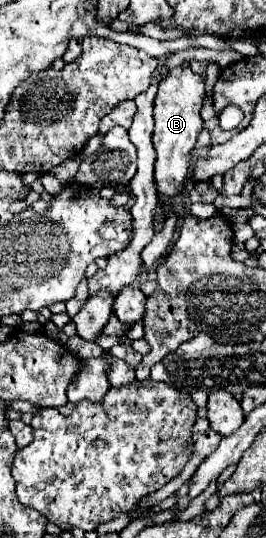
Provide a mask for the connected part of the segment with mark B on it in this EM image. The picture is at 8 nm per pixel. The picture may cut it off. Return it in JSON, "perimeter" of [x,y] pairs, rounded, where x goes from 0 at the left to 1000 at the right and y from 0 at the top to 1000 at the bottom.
{"perimeter":[[[699,117],[654,125],[594,158],[579,188],[579,277],[586,277],[586,348],[609,370],[639,370],[692,351],[714,318],[714,281],[759,243],[752,199],[767,184],[767,147],[737,139]]]}

